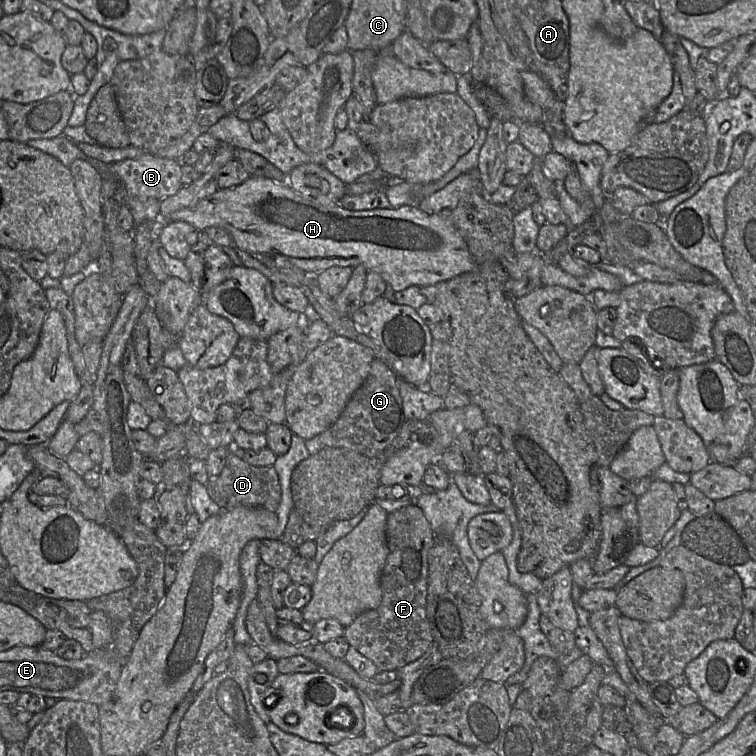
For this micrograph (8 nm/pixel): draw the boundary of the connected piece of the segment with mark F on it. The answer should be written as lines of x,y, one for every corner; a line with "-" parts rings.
407,505
390,514
387,518
386,537
388,556
381,573
380,586
382,601
378,608
361,613
344,629
344,637
349,645
371,660
379,672
395,671
419,659
433,642
426,616
428,586
428,555
435,543
435,534
421,508

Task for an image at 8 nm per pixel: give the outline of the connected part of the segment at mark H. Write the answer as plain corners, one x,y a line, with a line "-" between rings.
250,176
246,181
238,186
227,189
219,189
207,198
199,201
194,206
175,211
171,214
169,220
185,221
199,231
203,231
205,228
212,226
222,227
231,234
234,241
234,247
248,252
283,256
308,274
317,275
319,272
332,266
349,266
354,268
357,265
364,265
367,270
378,272
383,277
385,282
390,284
391,287
396,291
404,290
412,285
419,287
433,285
438,282
449,280
460,274
472,272
477,268
477,264
468,249
466,241
457,231
449,217
444,217
439,214
425,213
420,210
417,205
403,205
398,208
376,208
361,211
345,209
339,203
323,205
303,198
292,188
290,188
285,182
276,182
272,179
264,177

